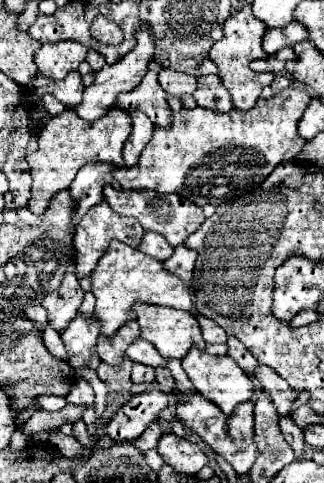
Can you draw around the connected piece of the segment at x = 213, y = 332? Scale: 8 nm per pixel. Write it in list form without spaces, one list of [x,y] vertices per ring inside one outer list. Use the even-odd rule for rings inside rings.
[[[198,317],[198,323],[200,323],[200,329],[202,329],[206,343],[226,343],[228,335],[216,321],[212,321],[208,317]]]

